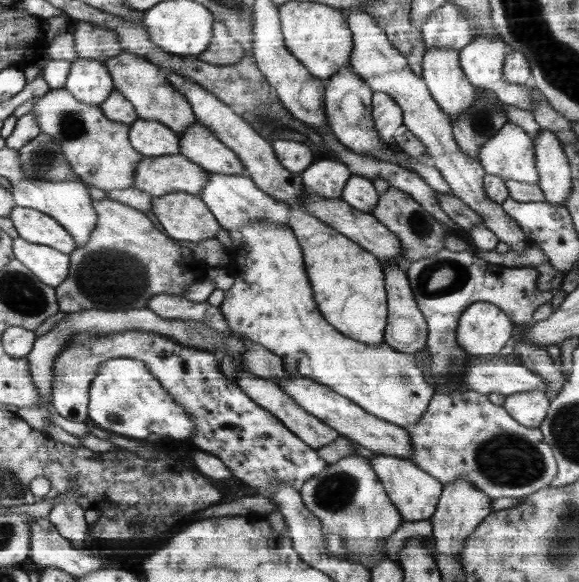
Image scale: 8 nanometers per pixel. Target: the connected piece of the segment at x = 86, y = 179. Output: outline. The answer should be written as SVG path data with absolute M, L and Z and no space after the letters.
M64 88L49 89L47 94L40 96L33 105L32 113L35 115L40 132L48 134L60 144L71 170L85 184L104 191L134 186L134 176L137 174L137 166L143 154L130 143L130 125L112 121L101 110L100 105L84 103Z

